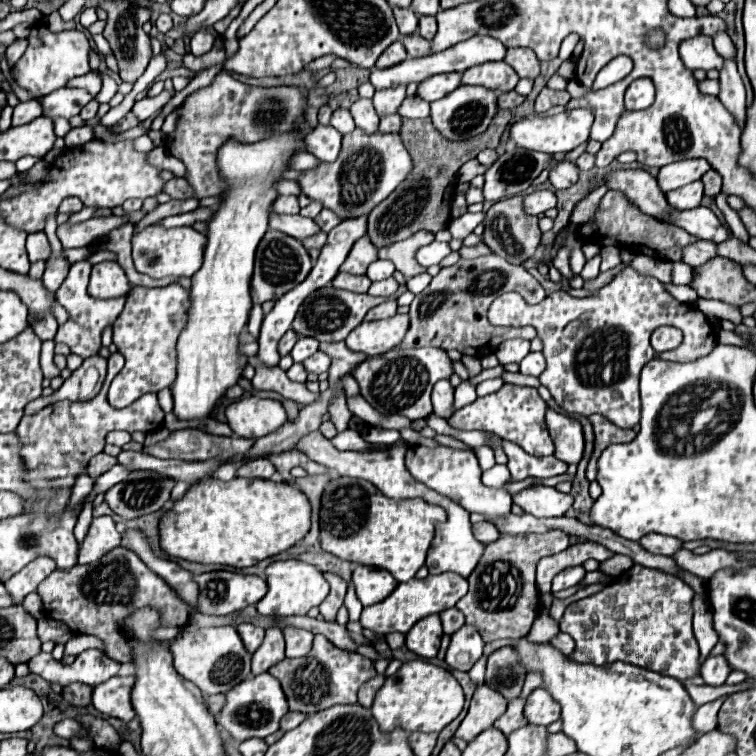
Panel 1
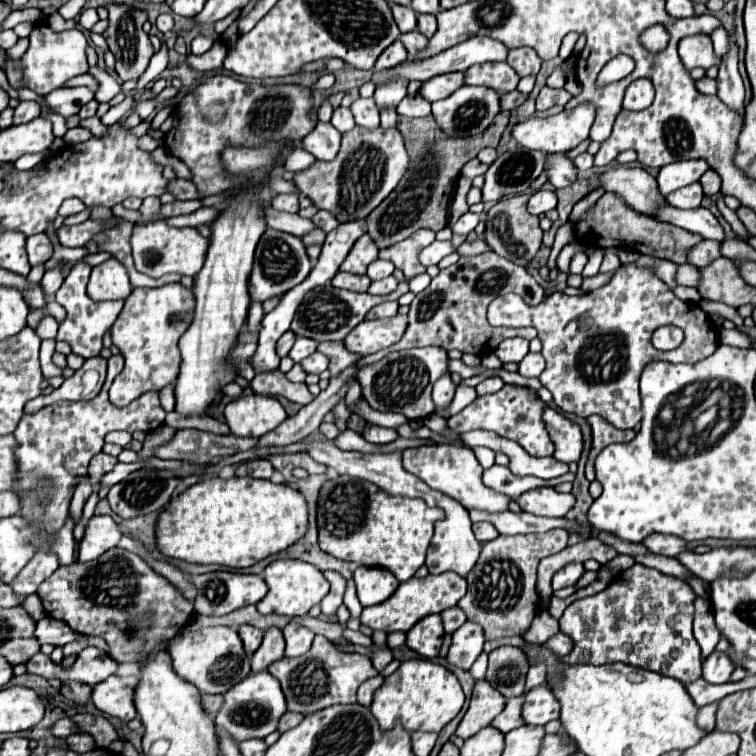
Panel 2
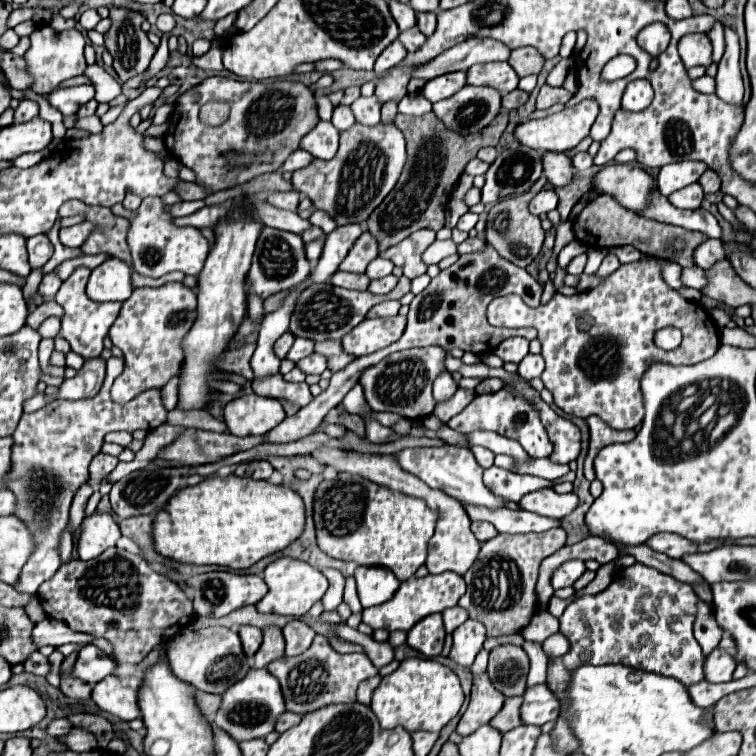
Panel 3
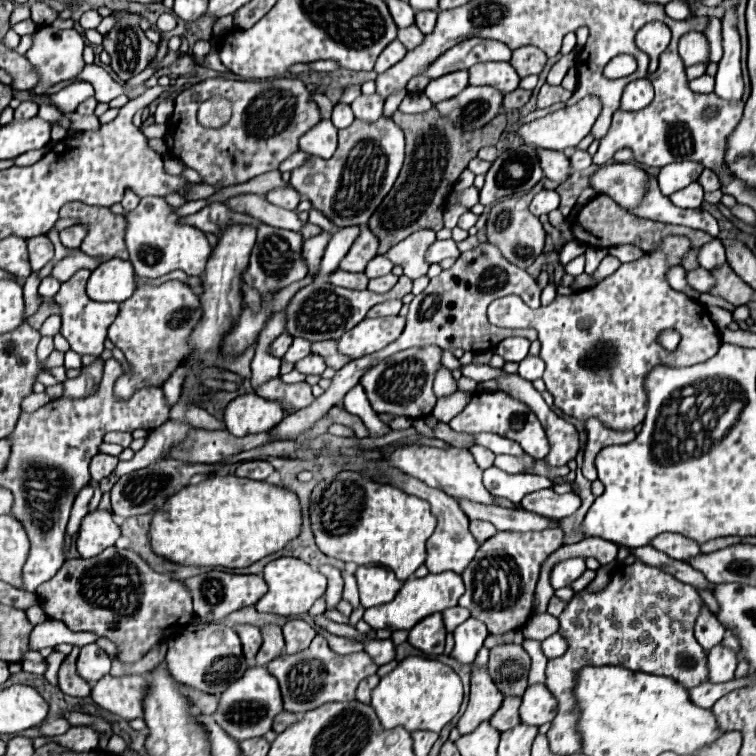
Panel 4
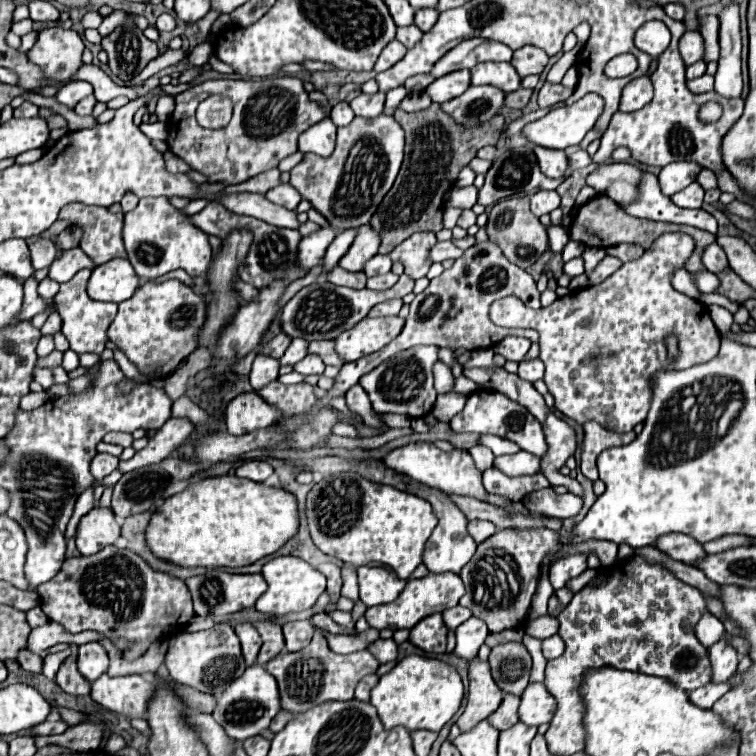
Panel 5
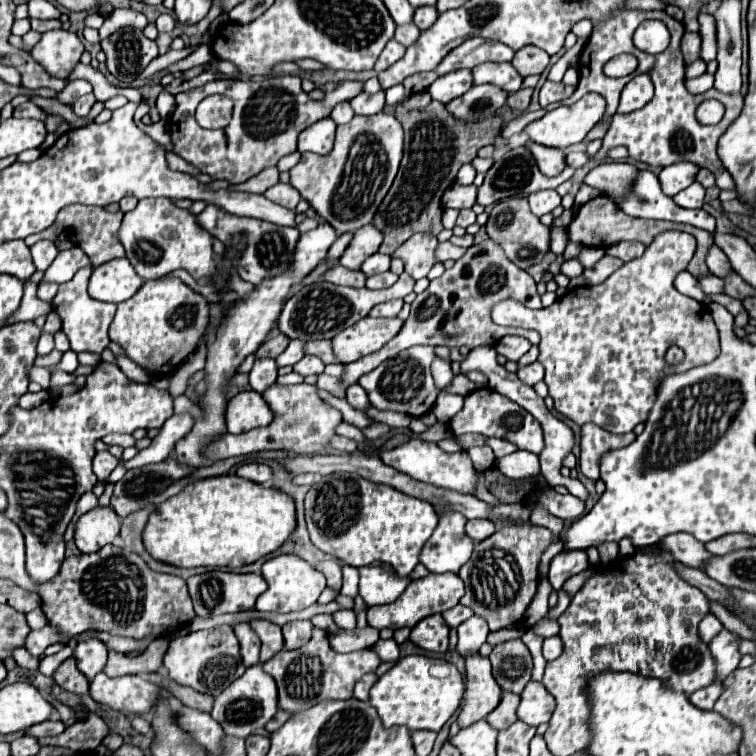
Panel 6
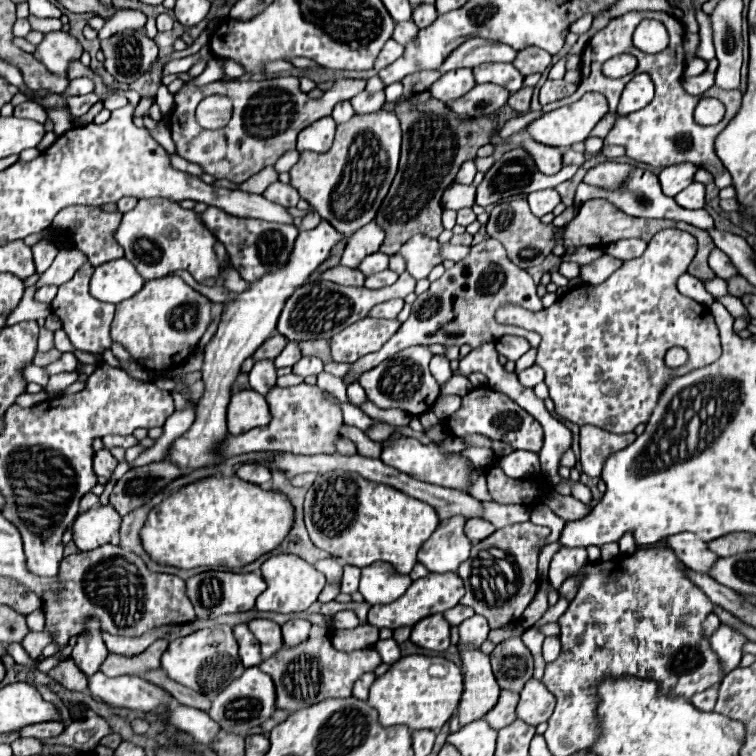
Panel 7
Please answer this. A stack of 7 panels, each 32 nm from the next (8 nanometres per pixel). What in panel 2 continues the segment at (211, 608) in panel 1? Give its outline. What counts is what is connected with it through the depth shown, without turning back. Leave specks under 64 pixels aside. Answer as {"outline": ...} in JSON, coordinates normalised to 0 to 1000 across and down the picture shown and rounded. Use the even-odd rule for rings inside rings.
{"outline":[[[272,757],[251,765],[262,780],[257,810],[270,815],[299,815],[331,799],[341,799],[352,783],[352,770],[339,759]]]}

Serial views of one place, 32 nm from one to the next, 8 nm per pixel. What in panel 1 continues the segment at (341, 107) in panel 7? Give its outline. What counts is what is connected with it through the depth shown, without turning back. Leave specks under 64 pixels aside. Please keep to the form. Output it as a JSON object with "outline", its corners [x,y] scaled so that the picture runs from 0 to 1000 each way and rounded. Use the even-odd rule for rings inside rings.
{"outline":[[[447,143],[447,146],[439,148],[437,164],[439,164],[450,177],[463,177],[463,175],[471,169],[471,164],[468,164],[468,159],[466,159],[466,151],[463,151],[460,146],[455,146],[455,143]]]}

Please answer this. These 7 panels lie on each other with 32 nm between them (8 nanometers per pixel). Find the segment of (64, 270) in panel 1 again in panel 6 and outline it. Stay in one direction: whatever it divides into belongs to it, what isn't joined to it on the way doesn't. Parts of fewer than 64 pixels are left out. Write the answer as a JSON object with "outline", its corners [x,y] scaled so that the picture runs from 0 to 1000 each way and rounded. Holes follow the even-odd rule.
{"outline":[[[53,373],[53,378],[50,378],[50,394],[58,399],[69,399],[74,386],[77,386],[77,376],[71,376],[71,373]]]}

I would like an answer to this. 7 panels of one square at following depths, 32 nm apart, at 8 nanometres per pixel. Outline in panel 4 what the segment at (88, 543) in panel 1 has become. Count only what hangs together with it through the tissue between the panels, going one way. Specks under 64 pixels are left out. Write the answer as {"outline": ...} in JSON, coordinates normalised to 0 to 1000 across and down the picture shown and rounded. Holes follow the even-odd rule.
{"outline":[[[124,675],[108,688],[101,712],[101,725],[106,730],[106,738],[119,738],[138,730],[138,725],[151,722],[156,712],[159,712],[159,696],[148,688],[148,677]]]}

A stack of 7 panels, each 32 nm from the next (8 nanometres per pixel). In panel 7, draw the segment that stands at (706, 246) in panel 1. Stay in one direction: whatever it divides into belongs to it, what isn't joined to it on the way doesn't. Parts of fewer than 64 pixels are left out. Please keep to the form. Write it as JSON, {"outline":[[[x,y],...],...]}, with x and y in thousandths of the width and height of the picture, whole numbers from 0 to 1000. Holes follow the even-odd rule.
{"outline":[[[944,328],[944,331],[939,333],[939,339],[937,339],[937,352],[942,354],[942,360],[947,360],[950,368],[963,370],[963,368],[968,368],[968,365],[976,365],[976,357],[968,352],[966,341],[963,341],[955,331],[950,331],[950,328]]]}

